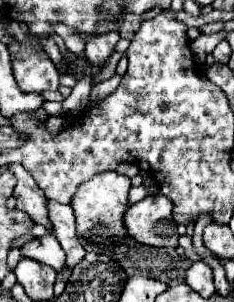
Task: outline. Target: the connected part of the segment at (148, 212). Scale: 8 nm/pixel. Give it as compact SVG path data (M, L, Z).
M162 194L146 196L130 206L124 216L128 234L146 246L176 248L178 230L172 220L172 202Z

